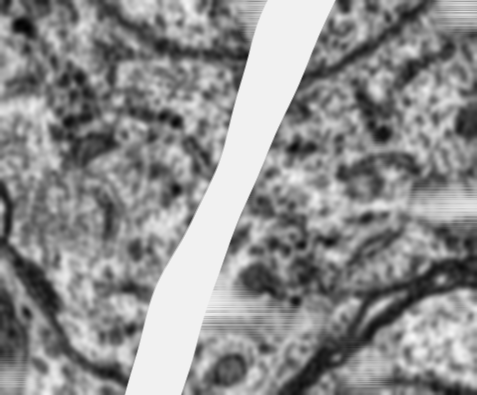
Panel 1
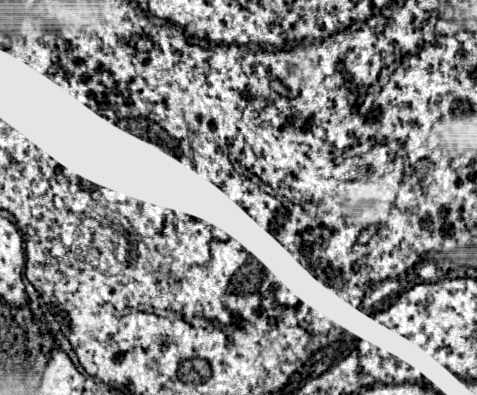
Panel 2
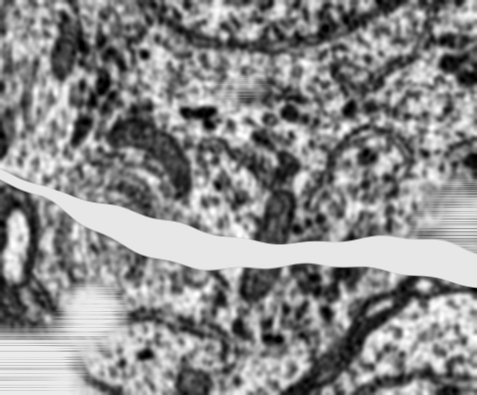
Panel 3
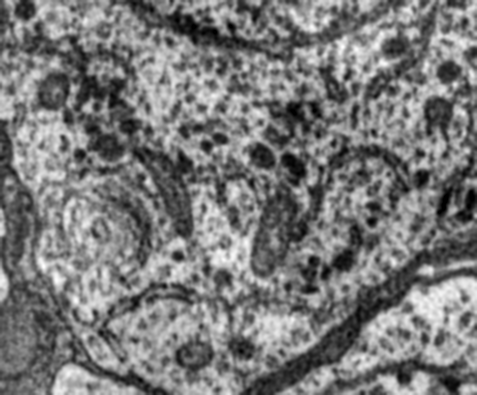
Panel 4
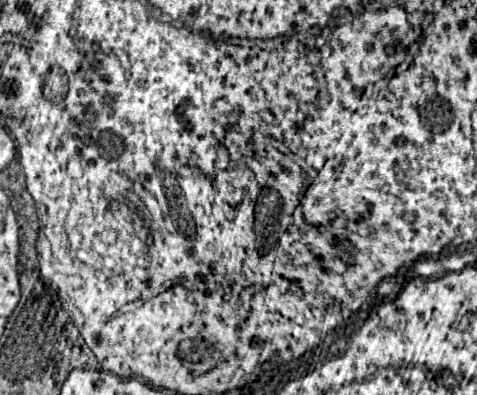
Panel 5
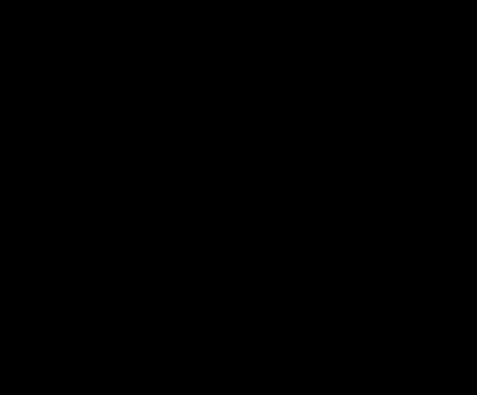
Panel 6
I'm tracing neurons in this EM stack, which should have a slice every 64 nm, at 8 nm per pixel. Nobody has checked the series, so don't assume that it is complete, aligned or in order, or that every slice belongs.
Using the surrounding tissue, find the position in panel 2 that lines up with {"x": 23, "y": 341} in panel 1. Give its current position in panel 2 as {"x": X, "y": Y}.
{"x": 36, "y": 359}

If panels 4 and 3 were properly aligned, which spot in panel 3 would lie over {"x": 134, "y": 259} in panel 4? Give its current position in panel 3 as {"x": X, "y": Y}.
{"x": 130, "y": 277}

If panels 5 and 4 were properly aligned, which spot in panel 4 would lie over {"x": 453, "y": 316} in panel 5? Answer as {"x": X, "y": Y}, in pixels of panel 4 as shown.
{"x": 455, "y": 314}

